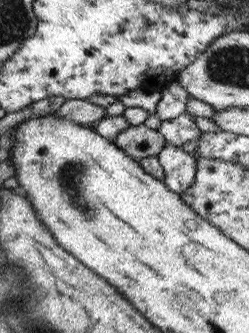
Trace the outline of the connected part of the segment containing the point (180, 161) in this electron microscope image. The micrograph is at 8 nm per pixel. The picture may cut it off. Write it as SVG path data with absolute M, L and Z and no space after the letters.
M164 143L155 157L163 171L165 187L177 194L187 191L194 180L194 156L178 146Z

